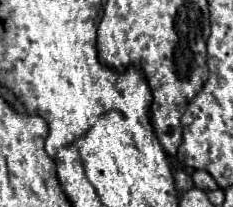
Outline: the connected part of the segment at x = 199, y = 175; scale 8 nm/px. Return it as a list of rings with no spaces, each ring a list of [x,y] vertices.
[[[195,171],[195,173],[193,173],[193,183],[195,183],[195,187],[197,187],[197,189],[203,189],[203,191],[217,189],[215,179],[213,179],[207,171]]]

